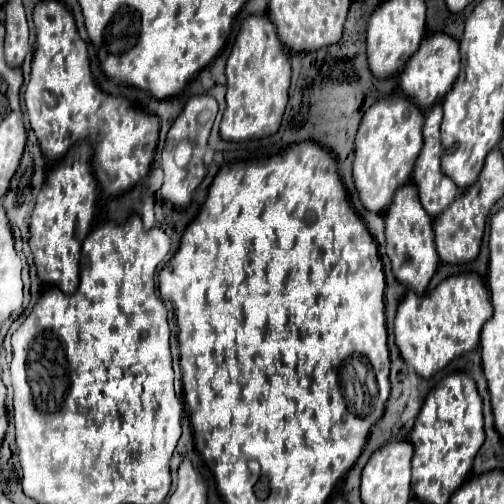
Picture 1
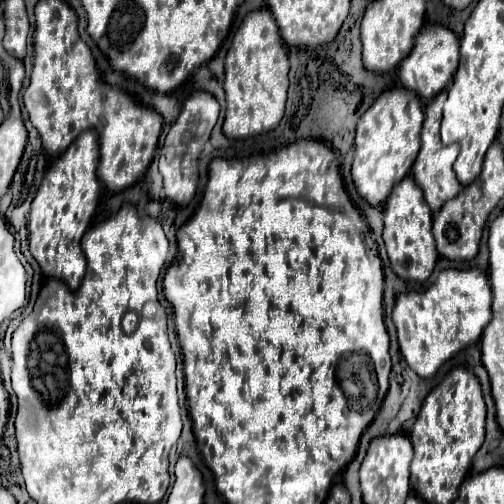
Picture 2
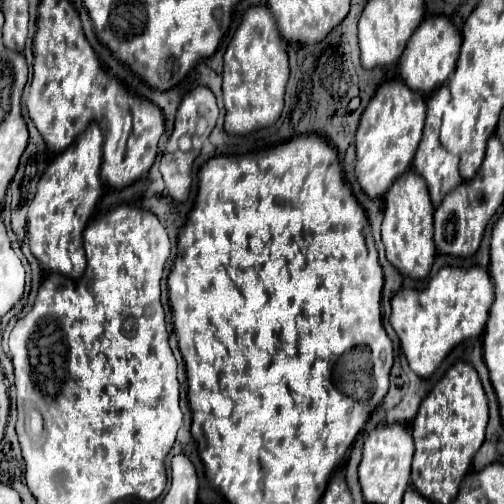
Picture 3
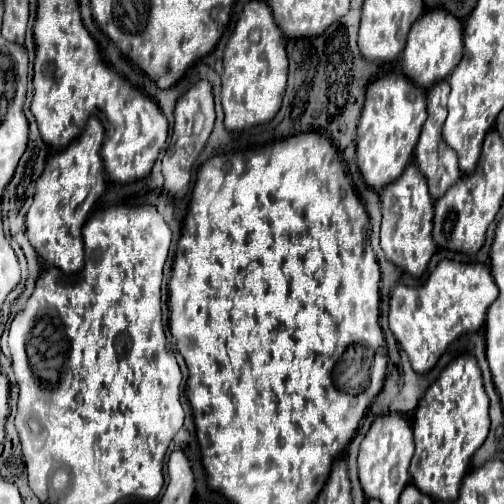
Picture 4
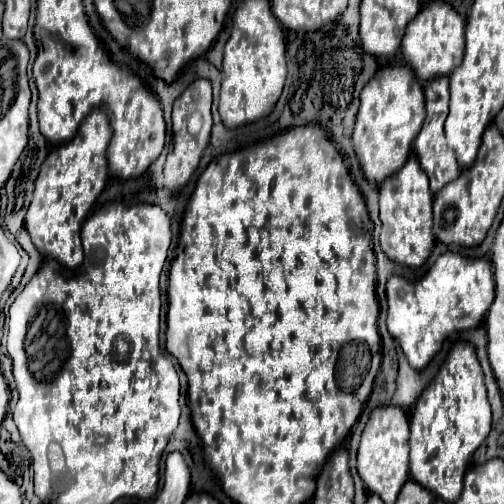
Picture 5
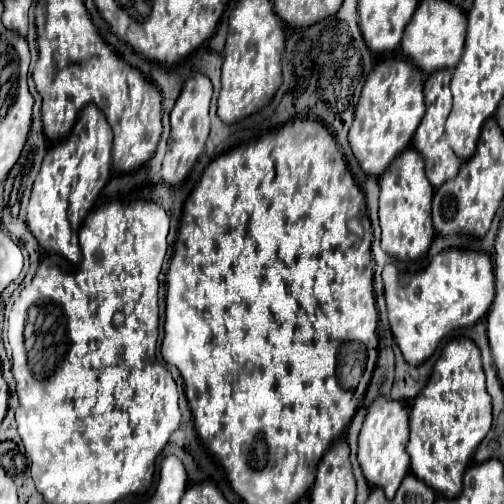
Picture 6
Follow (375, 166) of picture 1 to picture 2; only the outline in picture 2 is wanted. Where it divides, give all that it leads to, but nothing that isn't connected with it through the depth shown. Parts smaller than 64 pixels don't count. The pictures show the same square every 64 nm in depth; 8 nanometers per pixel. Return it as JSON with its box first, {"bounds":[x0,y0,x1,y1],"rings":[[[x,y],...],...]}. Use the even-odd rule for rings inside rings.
{"bounds":[352,88,424,206],"rings":[[[390,88],[380,96],[368,112],[362,114],[356,130],[356,154],[354,154],[354,164],[352,164],[352,180],[356,184],[358,194],[370,204],[370,206],[382,206],[392,188],[404,180],[410,174],[410,168],[418,156],[420,150],[420,128],[424,122],[424,106],[418,96],[412,96],[412,92],[404,92],[404,88]]]}

